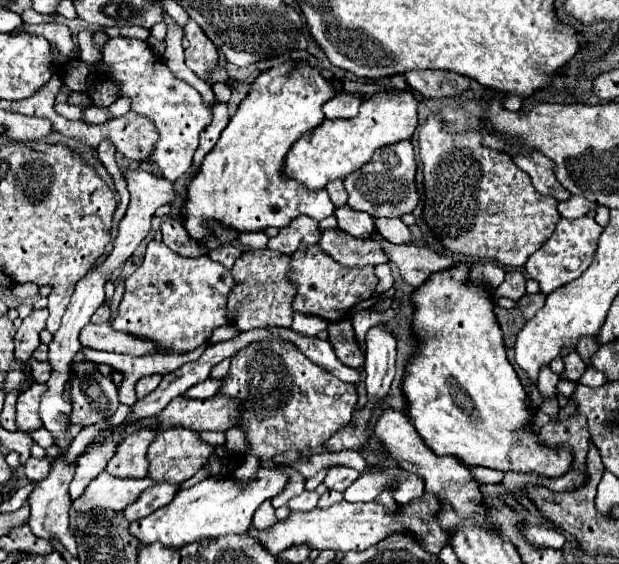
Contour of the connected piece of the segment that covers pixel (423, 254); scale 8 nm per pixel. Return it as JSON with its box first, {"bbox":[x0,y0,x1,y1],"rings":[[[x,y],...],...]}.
{"bbox":[371,234,457,288],"rings":[[[373,234],[371,238],[377,240],[385,248],[391,262],[399,266],[403,280],[415,288],[425,284],[433,272],[441,272],[457,264],[453,256],[435,252],[425,246],[397,246],[387,242],[381,234]]]}

